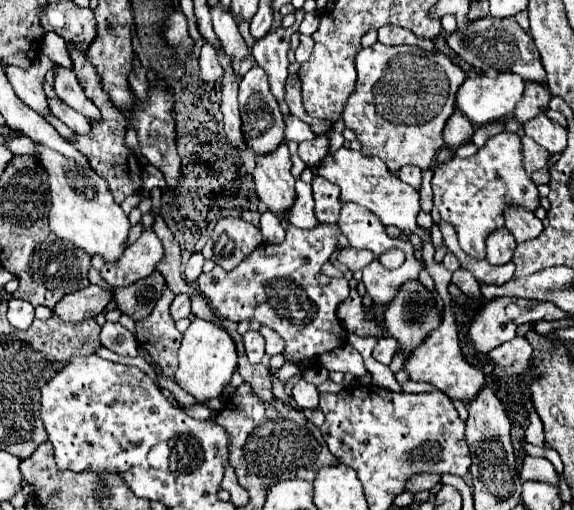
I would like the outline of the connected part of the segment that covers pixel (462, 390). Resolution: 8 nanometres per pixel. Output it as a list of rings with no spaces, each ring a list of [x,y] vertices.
[[[430,241],[422,245],[422,257],[424,257],[426,268],[434,281],[434,289],[444,301],[444,319],[442,319],[442,325],[438,327],[438,331],[432,331],[430,339],[426,339],[426,343],[422,343],[422,347],[418,347],[418,351],[414,351],[414,355],[410,355],[404,369],[408,371],[412,381],[432,383],[436,389],[444,391],[450,399],[460,399],[460,401],[466,403],[468,399],[472,399],[476,395],[476,391],[480,387],[484,387],[486,375],[480,367],[474,367],[472,363],[468,363],[466,357],[460,351],[458,323],[456,323],[456,315],[452,311],[452,297],[448,292],[452,272],[446,269],[442,263],[434,261],[434,247],[432,247]]]

